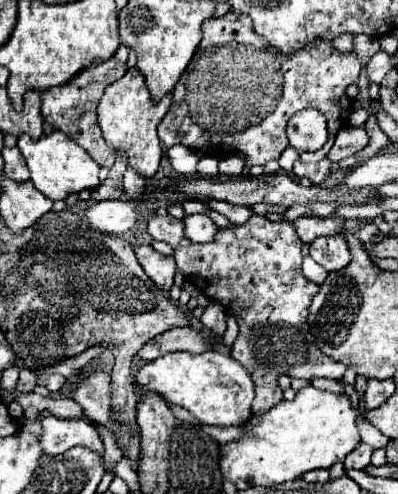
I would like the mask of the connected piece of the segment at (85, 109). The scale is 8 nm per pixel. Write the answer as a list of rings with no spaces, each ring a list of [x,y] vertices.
[[[113,56],[113,58],[109,58],[109,60],[101,62],[101,64],[95,64],[95,66],[87,68],[87,70],[83,70],[81,74],[77,74],[65,86],[51,88],[51,90],[41,94],[41,116],[43,116],[43,120],[47,120],[55,130],[63,130],[71,140],[75,140],[81,148],[85,148],[89,152],[89,156],[99,166],[105,166],[105,168],[113,166],[117,154],[115,154],[115,150],[111,150],[105,144],[105,140],[101,136],[101,130],[97,126],[97,112],[95,112],[95,108],[97,108],[105,88],[109,84],[113,84],[115,80],[119,80],[125,72],[127,72],[127,66]]]

